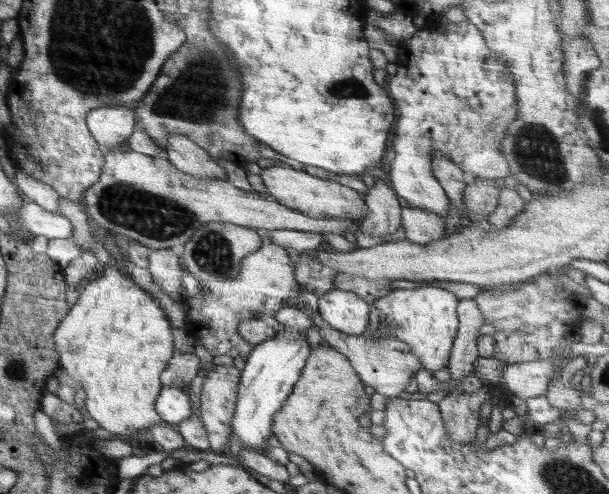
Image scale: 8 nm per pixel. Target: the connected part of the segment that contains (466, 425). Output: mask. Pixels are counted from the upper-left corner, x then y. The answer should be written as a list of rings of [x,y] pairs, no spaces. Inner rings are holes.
[[[487,390],[478,393],[446,395],[438,403],[441,419],[449,432],[449,437],[458,444],[468,444],[476,436],[482,404],[489,398]]]

